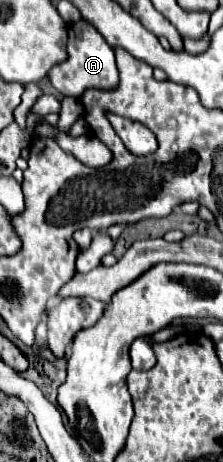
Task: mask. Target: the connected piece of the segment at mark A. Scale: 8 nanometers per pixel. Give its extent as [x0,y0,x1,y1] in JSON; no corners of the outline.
[49,21,119,97]

